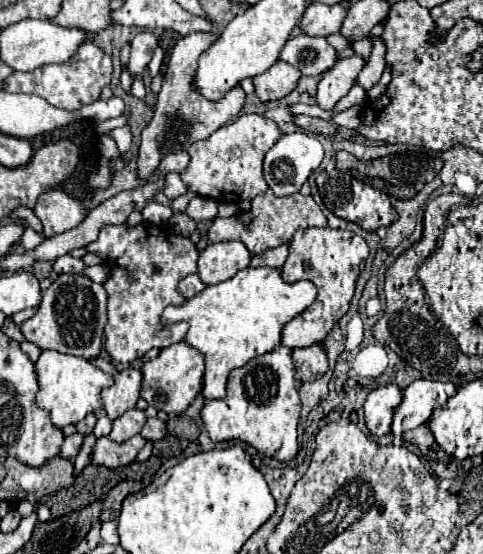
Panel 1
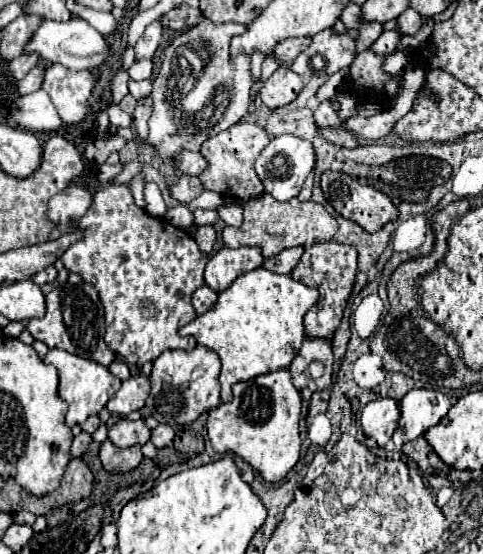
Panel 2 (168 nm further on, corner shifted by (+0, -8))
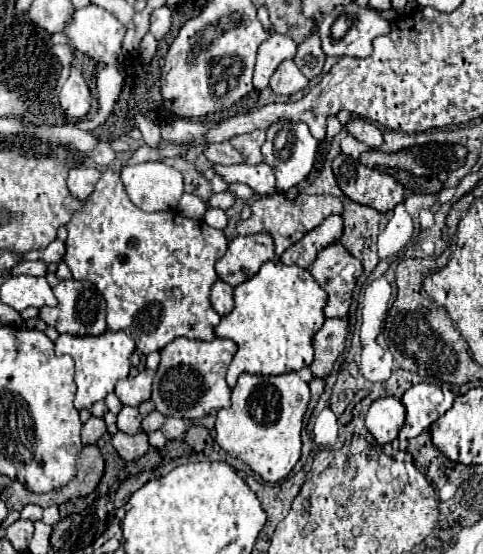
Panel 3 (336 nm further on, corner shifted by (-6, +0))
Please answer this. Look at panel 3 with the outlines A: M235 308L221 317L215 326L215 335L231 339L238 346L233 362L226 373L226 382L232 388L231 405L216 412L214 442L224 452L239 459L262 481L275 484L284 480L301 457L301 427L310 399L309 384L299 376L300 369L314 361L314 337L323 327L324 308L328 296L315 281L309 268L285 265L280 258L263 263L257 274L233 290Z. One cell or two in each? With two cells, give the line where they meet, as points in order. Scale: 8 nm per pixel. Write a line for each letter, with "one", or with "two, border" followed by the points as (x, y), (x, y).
A: two, border (297, 372), (291, 371), (270, 375), (243, 372), (237, 378), (232, 388)

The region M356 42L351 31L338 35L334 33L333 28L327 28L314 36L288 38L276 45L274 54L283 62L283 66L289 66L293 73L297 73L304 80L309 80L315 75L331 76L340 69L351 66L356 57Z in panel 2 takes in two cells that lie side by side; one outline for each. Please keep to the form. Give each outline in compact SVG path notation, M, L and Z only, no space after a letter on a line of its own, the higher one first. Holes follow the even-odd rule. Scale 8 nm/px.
M333 28L324 29L312 36L311 45L297 55L289 69L304 80L315 75L331 76L353 64L356 42L351 31L338 35Z
M312 36L288 38L276 45L275 57L283 62L283 66L290 66L299 53L303 52L312 43Z

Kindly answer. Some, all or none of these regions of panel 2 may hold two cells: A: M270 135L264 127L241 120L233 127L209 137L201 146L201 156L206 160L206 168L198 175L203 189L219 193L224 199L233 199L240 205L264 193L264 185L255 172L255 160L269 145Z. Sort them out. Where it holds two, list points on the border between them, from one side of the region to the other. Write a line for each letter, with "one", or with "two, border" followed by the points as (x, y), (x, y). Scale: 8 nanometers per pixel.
A: one

